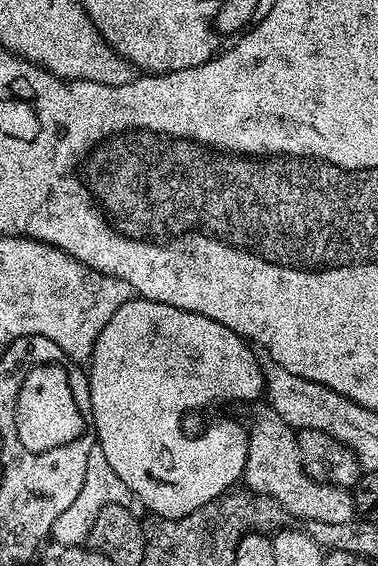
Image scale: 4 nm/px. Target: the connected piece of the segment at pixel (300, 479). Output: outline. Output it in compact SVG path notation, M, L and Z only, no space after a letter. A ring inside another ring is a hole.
M268 406L255 409L253 421L247 424L243 484L250 493L279 501L288 515L290 512L301 520L349 522L355 516L352 491L308 476L301 463L301 452L297 449L297 432Z

